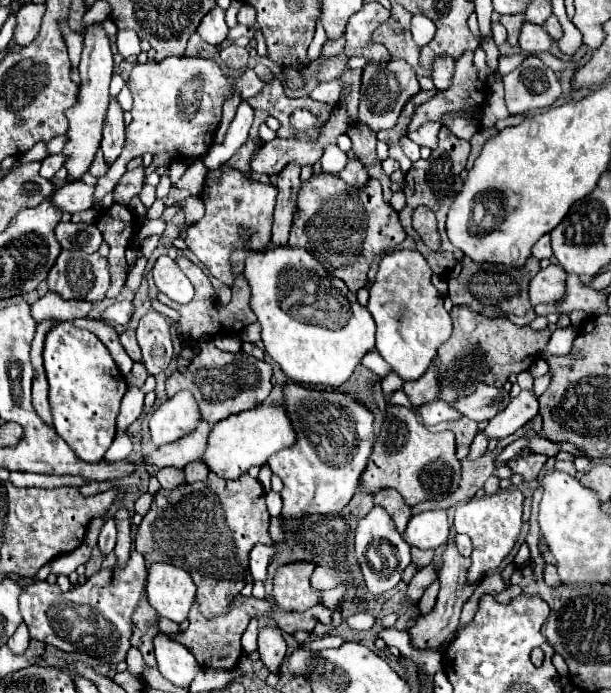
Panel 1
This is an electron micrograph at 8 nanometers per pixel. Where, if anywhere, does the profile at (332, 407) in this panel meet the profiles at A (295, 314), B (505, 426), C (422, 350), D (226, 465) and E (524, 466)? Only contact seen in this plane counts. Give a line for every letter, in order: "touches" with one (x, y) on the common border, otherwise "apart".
A: touches (311, 386)
B: apart
C: apart
D: touches (293, 433)
E: apart

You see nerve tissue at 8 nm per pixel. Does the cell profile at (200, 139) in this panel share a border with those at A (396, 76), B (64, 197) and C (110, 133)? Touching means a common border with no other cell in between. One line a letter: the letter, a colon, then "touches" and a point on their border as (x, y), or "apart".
A: apart
B: touches (93, 195)
C: touches (123, 144)

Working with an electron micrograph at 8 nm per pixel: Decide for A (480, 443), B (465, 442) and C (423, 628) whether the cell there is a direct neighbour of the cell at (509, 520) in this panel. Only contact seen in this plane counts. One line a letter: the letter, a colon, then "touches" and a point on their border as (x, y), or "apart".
A: apart
B: apart
C: touches (466, 573)

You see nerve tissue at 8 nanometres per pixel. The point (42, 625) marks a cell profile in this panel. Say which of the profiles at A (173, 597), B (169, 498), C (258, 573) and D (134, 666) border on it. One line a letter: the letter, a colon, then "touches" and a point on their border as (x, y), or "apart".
A: touches (145, 580)
B: touches (142, 556)
C: apart
D: touches (127, 652)

